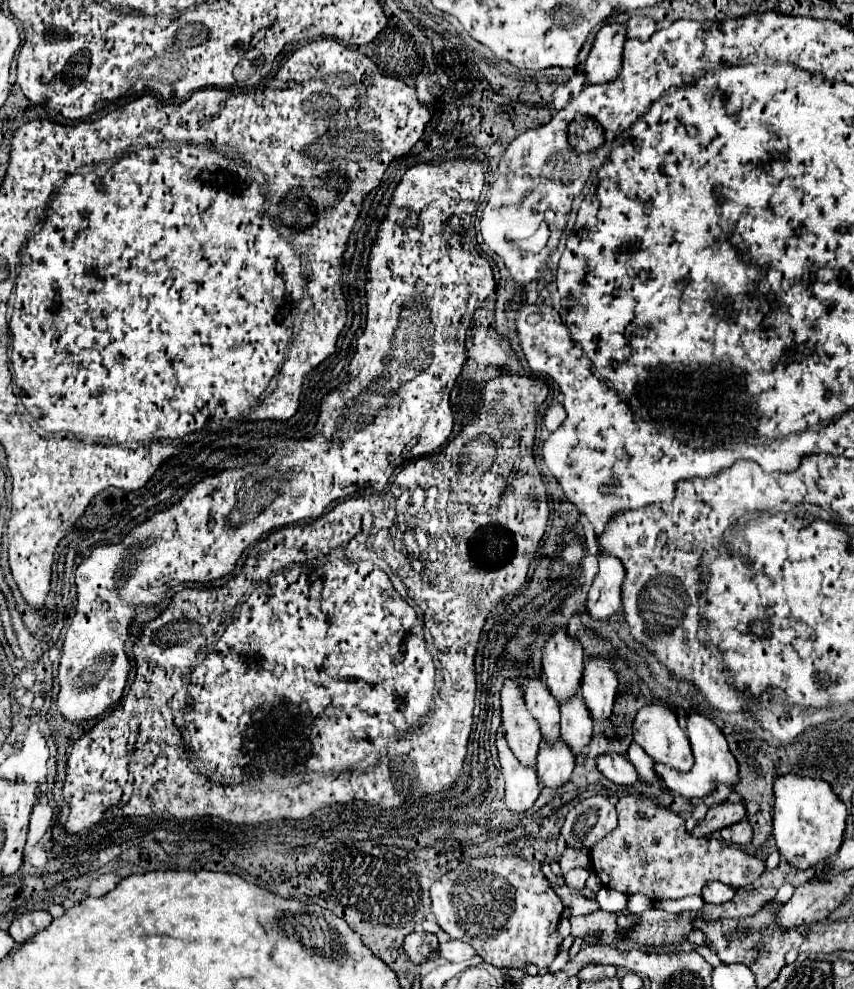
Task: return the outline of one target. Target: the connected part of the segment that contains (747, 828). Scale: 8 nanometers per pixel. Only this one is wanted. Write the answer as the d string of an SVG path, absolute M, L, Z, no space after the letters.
M747 819L731 825L731 827L723 827L721 829L721 837L723 841L731 843L731 845L739 845L739 847L745 847L747 843L751 843L751 825Z

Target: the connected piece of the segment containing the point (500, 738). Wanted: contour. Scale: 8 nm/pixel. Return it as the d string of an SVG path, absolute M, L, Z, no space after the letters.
M501 727L495 737L495 747L503 769L507 807L513 813L525 813L533 807L535 799L539 797L539 781L537 781L535 767L525 767L519 763L519 759L511 753L511 747L507 745L507 739Z

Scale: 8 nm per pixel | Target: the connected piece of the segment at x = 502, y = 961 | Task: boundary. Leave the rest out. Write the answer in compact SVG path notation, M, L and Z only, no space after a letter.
M517 855L511 857L473 857L463 859L455 869L445 873L431 885L431 909L437 917L439 927L451 937L471 943L475 953L485 959L485 963L497 967L521 969L525 963L535 963L539 969L547 969L555 959L555 949L563 941L557 931L563 901L549 887L547 877L541 873L537 861L527 861Z

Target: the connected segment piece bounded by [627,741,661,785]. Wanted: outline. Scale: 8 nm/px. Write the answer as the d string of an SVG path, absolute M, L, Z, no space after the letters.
M631 741L629 749L627 749L627 757L629 757L629 761L635 765L635 769L637 769L639 777L641 777L643 781L661 785L661 781L657 779L657 775L655 775L655 771L653 771L653 761L651 761L651 757L649 757L639 745L635 745L635 741Z

